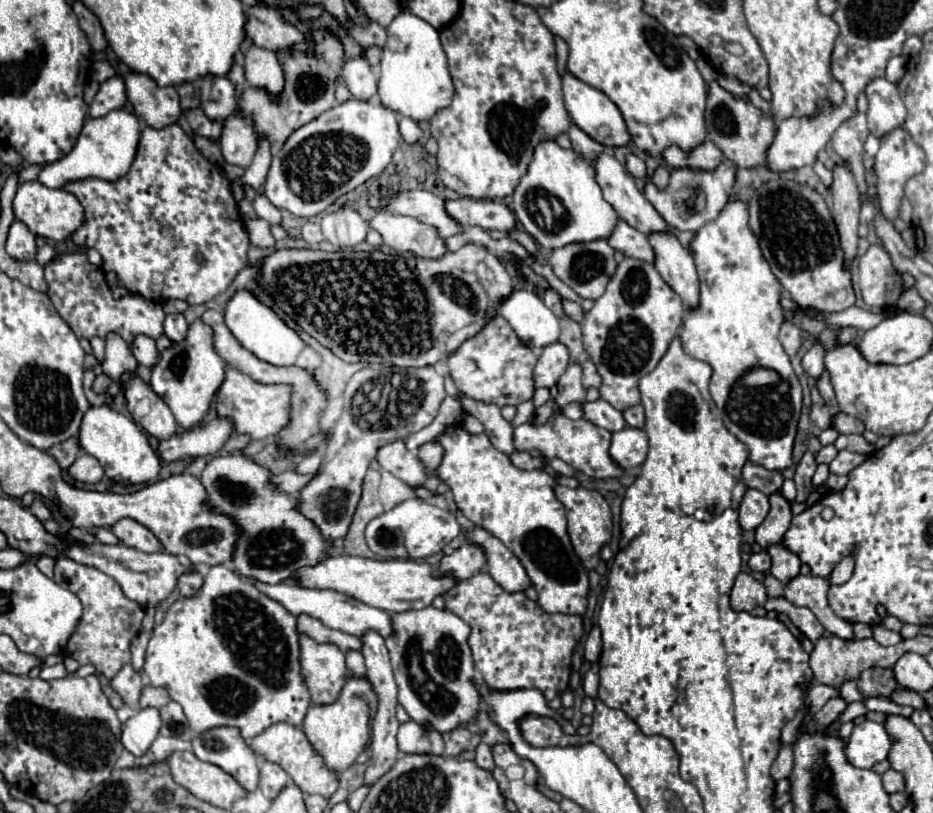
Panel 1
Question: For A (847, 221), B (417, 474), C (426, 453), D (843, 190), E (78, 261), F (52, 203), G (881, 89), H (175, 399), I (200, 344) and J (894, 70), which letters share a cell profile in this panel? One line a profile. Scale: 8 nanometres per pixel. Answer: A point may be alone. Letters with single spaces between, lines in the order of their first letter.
A D
B
C
E
F
G
H I
J

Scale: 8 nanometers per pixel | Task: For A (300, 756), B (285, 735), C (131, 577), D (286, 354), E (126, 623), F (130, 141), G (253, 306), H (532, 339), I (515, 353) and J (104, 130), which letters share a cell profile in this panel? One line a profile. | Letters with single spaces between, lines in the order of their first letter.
A B
C
D G
E
F J
H
I

